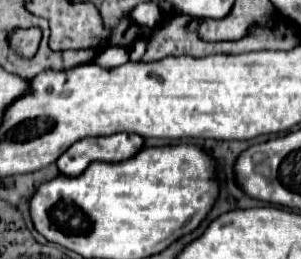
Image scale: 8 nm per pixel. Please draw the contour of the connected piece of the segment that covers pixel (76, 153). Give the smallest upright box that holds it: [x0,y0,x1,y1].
[58,134,144,176]

